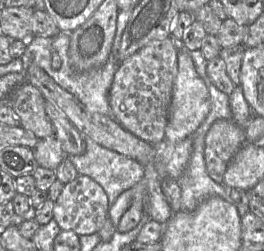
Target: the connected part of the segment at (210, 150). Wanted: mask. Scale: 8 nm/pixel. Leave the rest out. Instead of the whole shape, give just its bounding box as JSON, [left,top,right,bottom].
[204,119,245,184]

